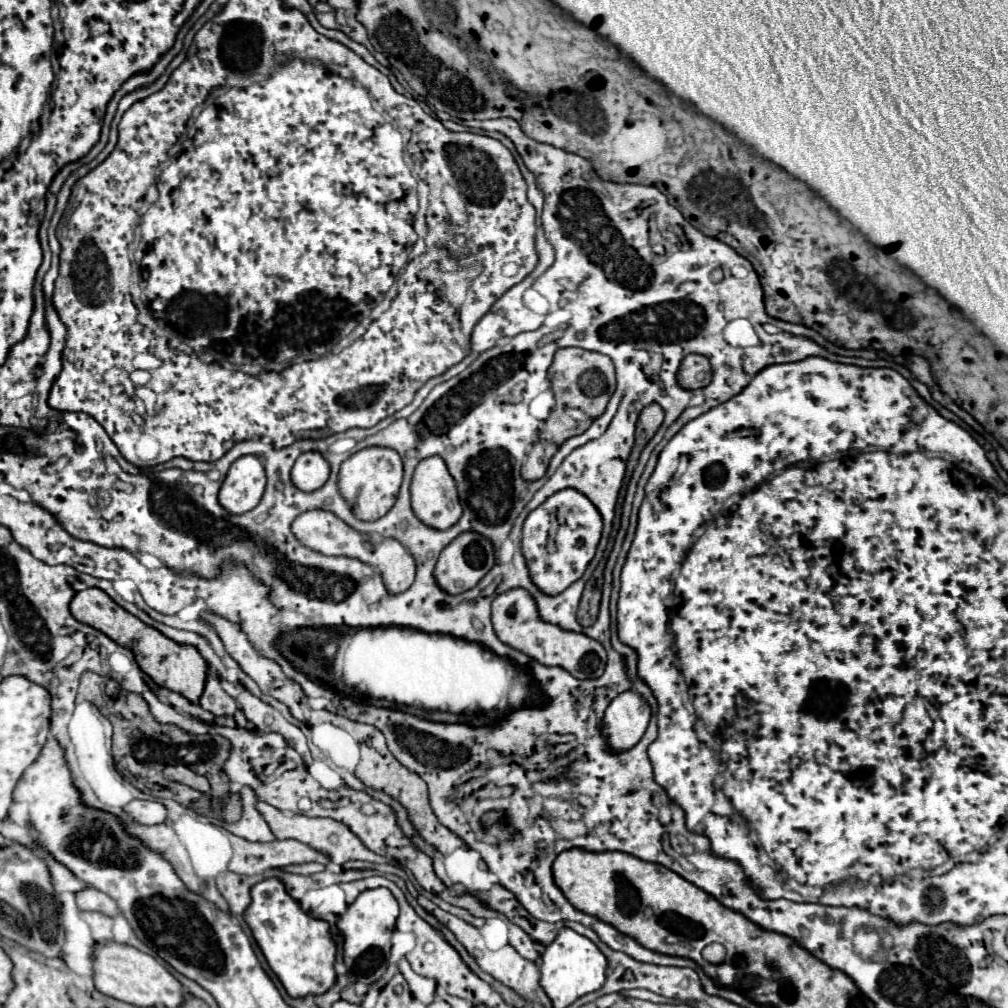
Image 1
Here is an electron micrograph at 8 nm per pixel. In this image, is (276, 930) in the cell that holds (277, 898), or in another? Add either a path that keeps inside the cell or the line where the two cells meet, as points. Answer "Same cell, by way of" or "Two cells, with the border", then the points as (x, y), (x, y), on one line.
Same cell, by way of (273, 901), (276, 921)

